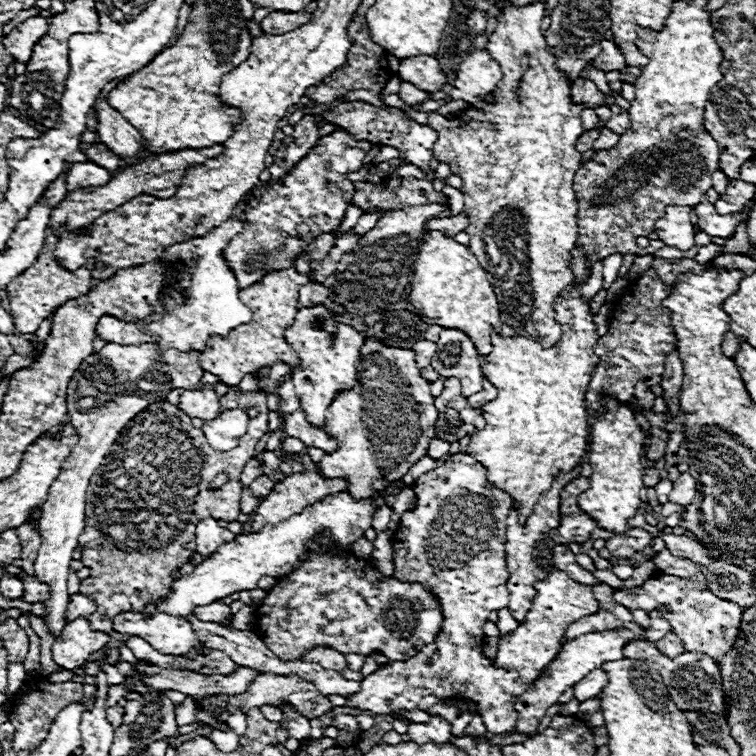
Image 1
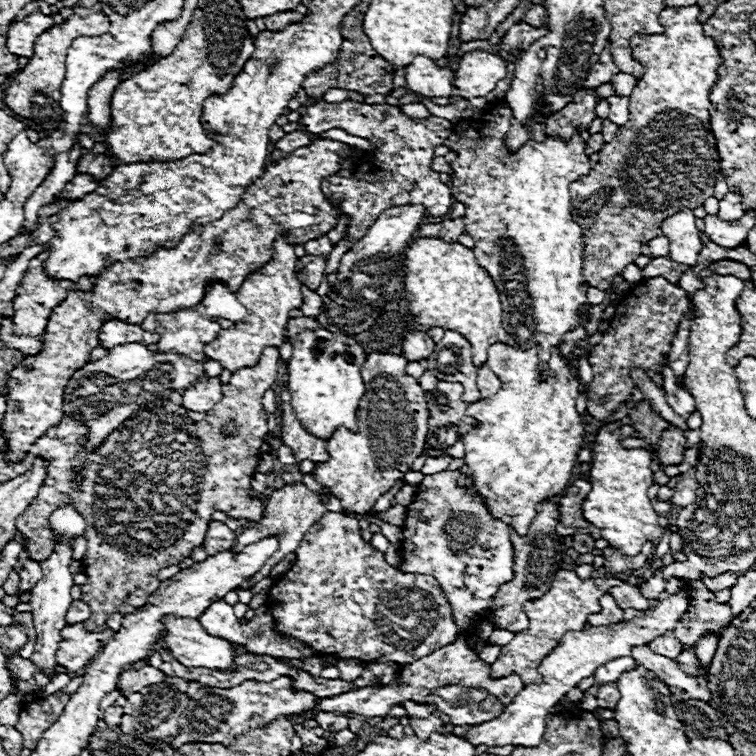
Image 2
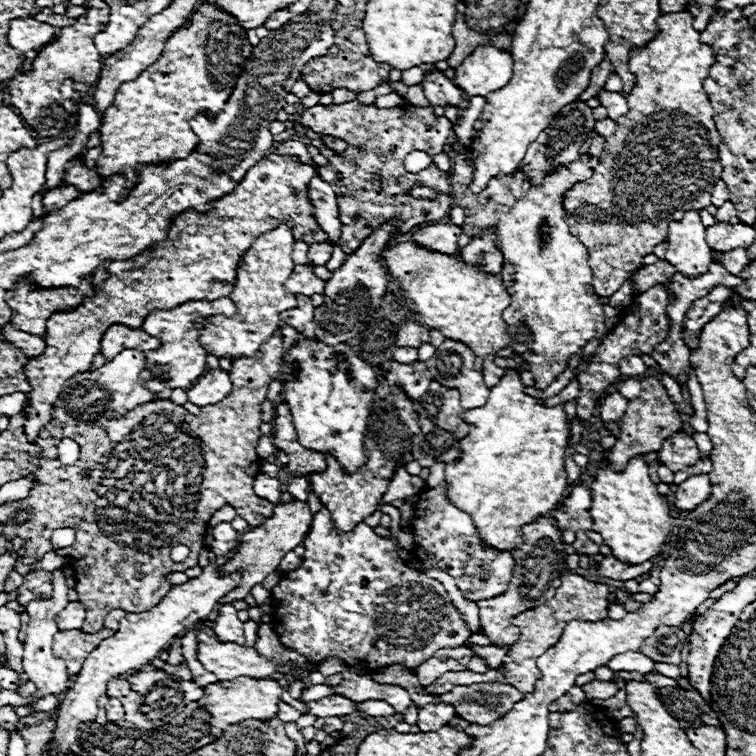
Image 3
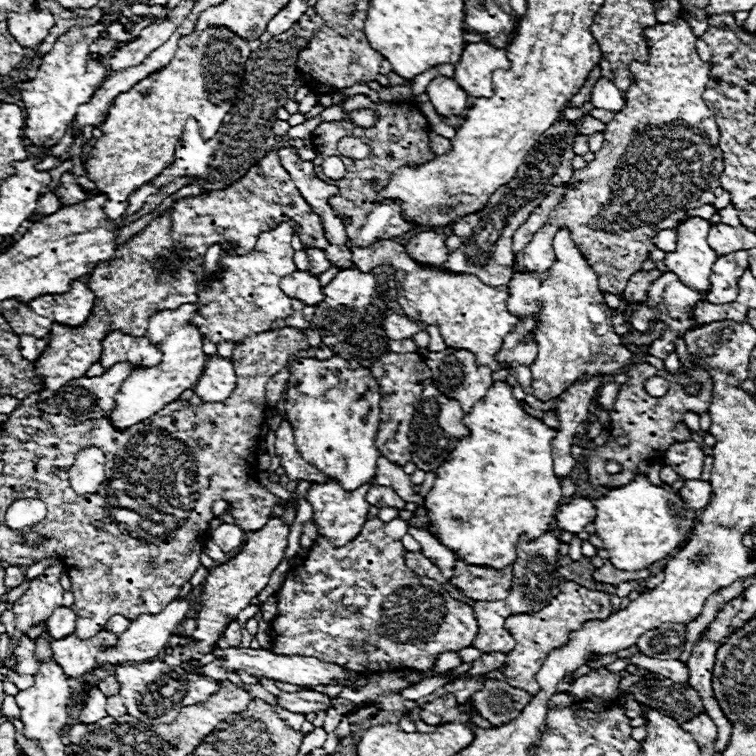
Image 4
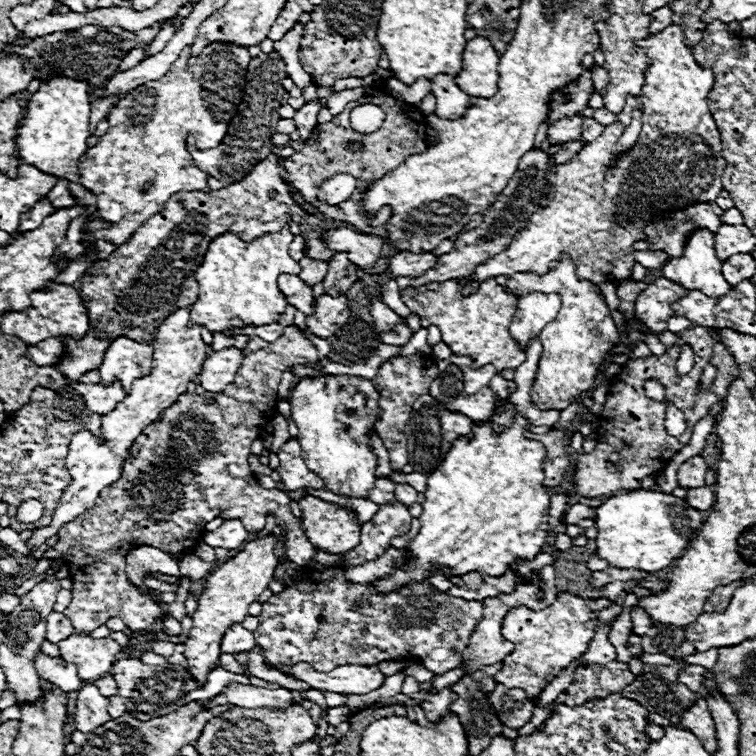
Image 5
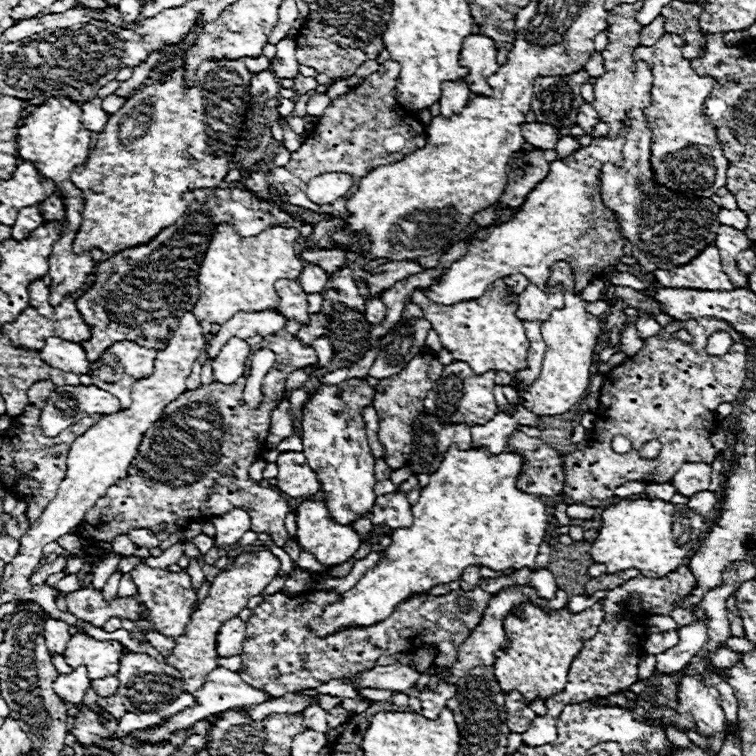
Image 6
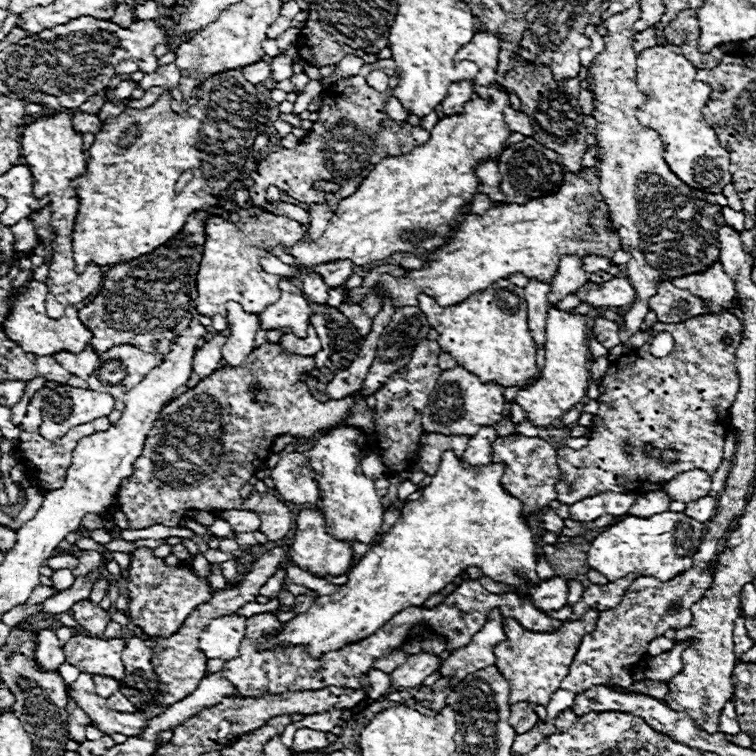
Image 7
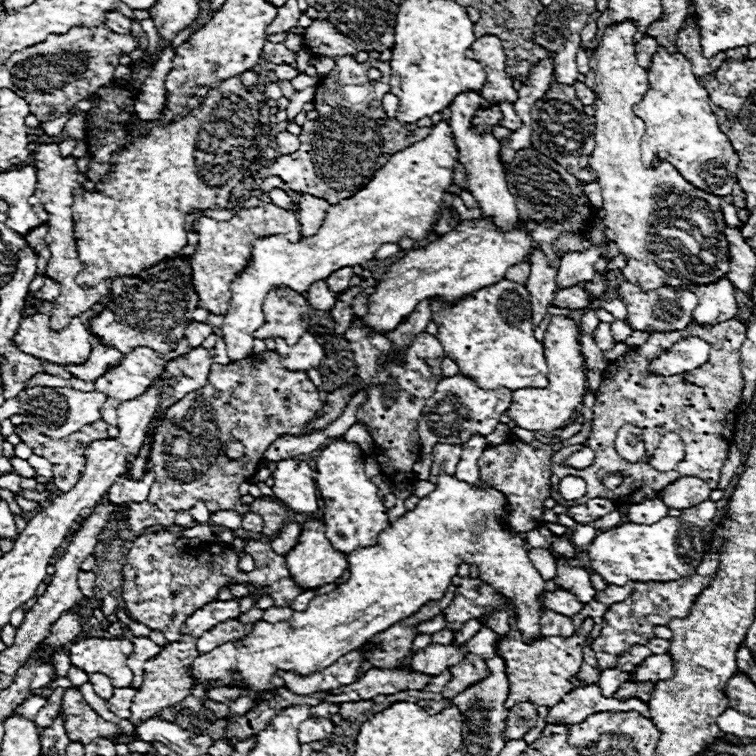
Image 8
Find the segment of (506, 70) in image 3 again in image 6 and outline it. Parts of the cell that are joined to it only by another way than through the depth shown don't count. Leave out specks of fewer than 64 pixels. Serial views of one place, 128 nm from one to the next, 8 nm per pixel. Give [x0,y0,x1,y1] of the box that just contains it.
[460,34,498,96]

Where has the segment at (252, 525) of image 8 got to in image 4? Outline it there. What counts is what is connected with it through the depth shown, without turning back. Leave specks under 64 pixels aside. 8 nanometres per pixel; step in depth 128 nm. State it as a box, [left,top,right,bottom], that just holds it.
[210,524,246,552]

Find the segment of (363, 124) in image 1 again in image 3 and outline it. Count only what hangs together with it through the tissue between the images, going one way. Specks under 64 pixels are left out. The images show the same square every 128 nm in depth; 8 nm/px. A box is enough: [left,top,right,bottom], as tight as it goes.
[300,102,454,254]

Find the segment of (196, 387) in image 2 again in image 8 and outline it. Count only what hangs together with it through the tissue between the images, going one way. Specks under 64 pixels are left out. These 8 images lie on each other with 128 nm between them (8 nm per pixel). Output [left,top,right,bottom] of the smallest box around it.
[222,121,458,362]

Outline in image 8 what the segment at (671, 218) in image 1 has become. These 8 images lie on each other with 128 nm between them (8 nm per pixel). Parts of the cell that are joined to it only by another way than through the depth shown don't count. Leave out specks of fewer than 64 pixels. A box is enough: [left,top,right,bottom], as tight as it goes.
[686,278,738,324]

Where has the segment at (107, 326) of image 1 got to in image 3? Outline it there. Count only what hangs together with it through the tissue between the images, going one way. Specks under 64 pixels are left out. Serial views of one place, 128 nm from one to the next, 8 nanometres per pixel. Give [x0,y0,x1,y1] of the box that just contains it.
[100,324,160,360]

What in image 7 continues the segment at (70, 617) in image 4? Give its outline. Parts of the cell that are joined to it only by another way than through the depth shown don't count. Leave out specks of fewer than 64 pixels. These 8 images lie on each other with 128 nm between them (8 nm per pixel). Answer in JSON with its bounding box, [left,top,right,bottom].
[34,630,64,670]

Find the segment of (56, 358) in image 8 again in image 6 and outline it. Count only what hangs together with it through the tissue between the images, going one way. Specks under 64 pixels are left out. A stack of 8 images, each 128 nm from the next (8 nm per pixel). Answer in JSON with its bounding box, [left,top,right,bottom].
[2,280,90,350]

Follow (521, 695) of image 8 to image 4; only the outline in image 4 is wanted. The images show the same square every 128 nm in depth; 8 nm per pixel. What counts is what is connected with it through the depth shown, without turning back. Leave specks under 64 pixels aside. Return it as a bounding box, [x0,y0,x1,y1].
[488,582,614,696]

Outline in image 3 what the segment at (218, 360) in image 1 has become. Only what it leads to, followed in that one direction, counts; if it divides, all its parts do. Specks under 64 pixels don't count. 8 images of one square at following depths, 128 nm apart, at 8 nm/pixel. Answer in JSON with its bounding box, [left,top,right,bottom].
[200,224,296,360]

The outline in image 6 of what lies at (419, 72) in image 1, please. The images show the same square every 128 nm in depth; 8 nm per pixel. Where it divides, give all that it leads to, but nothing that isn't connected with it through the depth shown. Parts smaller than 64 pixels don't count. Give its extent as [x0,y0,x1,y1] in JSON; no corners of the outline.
[440,80,470,118]

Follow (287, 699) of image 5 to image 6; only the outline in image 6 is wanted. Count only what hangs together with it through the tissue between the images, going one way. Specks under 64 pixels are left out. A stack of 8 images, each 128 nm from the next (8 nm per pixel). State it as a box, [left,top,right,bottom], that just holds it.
[132,668,270,744]

